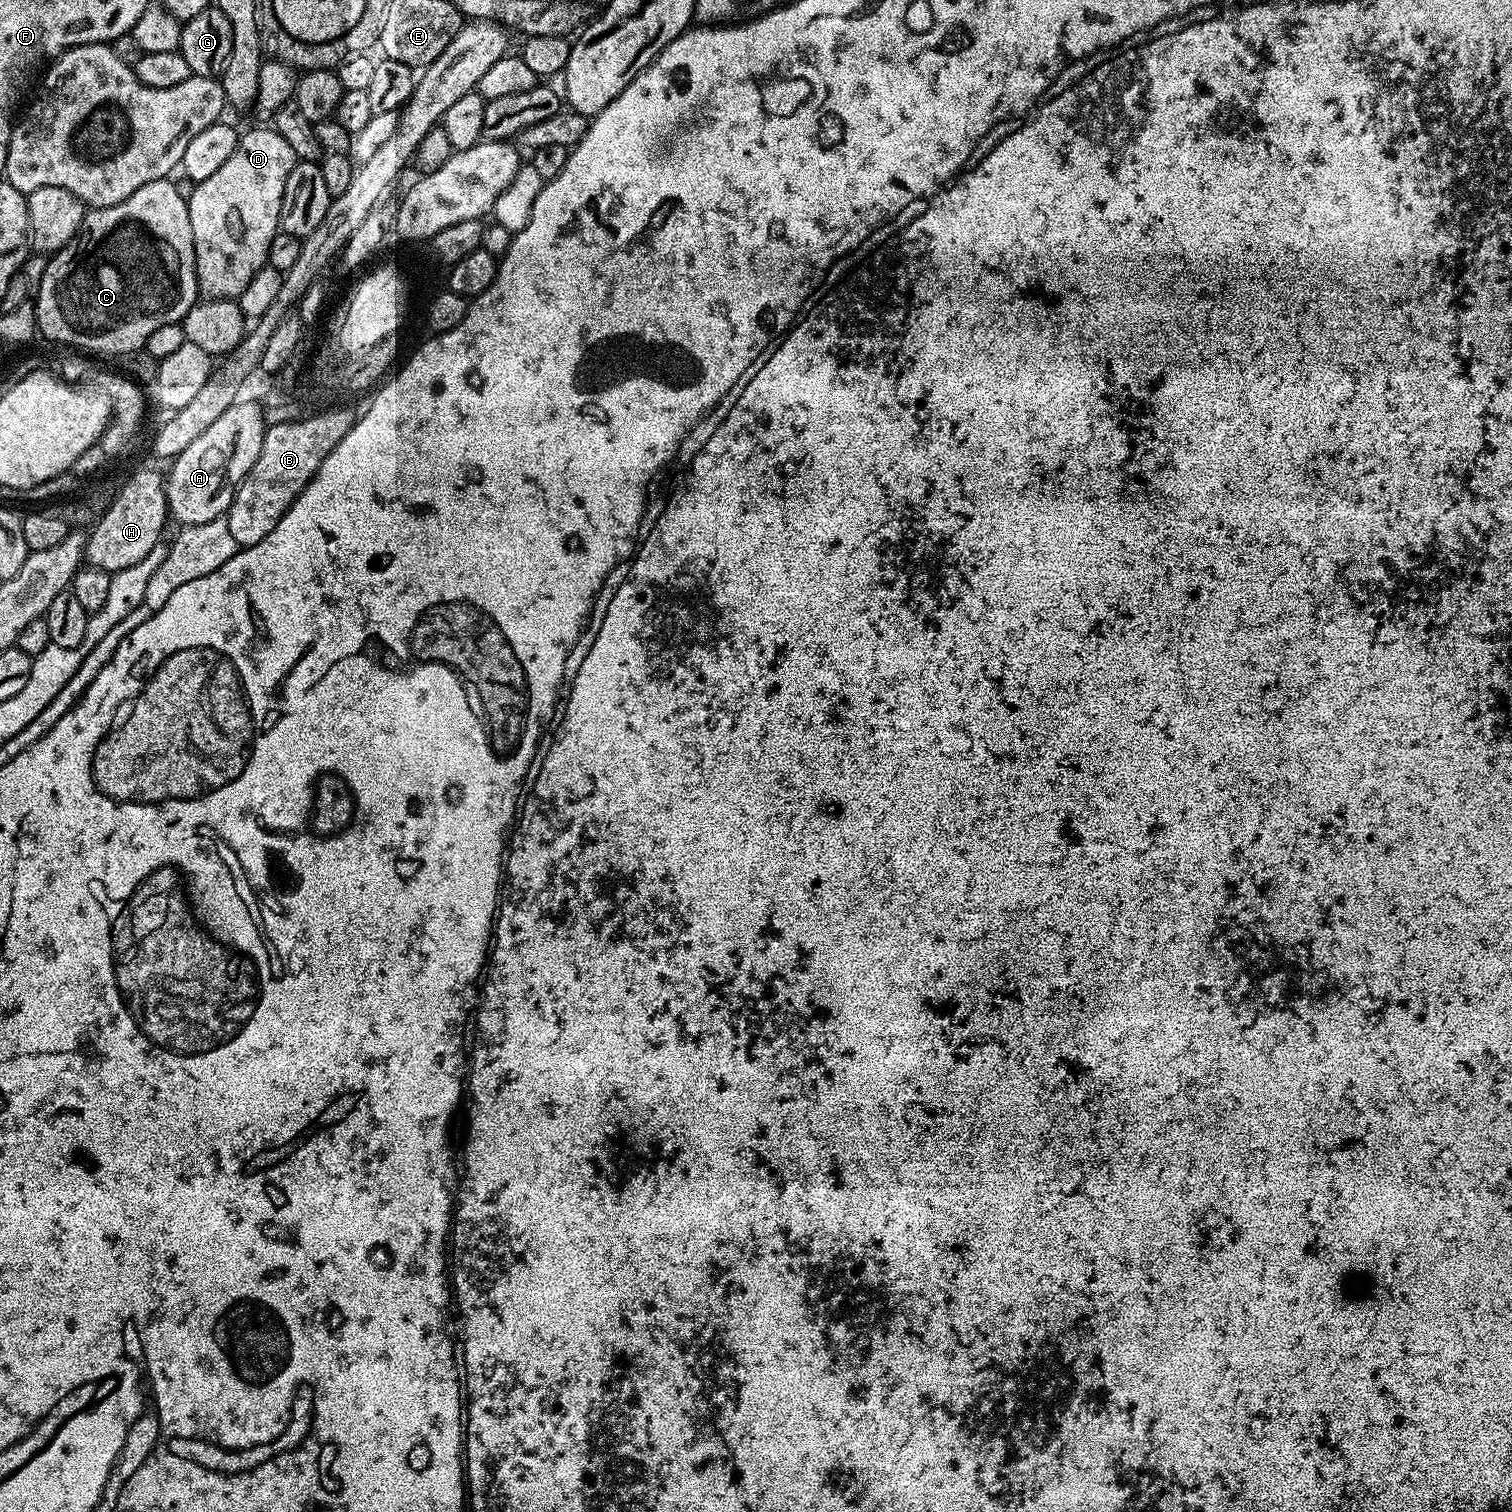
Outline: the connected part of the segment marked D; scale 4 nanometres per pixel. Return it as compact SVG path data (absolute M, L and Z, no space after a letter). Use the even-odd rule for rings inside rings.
M275 127L252 128L249 132L244 130L240 132L238 146L234 146L234 154L230 154L228 161L215 174L210 174L210 178L195 185L192 193L187 193L190 230L194 230L196 287L201 297L210 300L238 298L242 290L246 290L250 278L254 278L254 274L267 265L270 242L281 231L280 211L286 178L290 178L290 170L294 170L297 163L294 150L290 150L290 142L286 142Z

